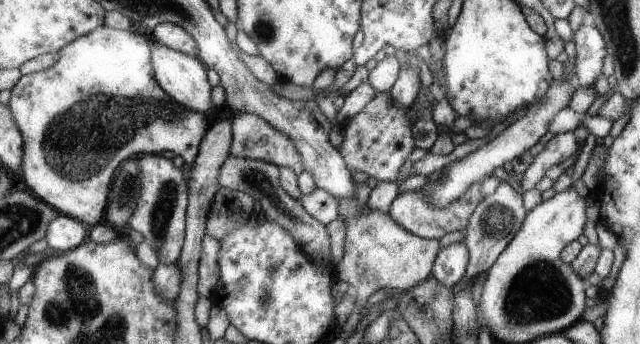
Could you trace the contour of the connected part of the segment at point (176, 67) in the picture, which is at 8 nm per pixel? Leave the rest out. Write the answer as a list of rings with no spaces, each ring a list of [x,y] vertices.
[[[160,42],[152,43],[153,74],[158,85],[171,98],[185,105],[188,109],[198,110],[200,113],[208,113],[211,107],[211,89],[213,88],[206,79],[206,67],[200,63],[200,59],[190,54],[169,48]]]

